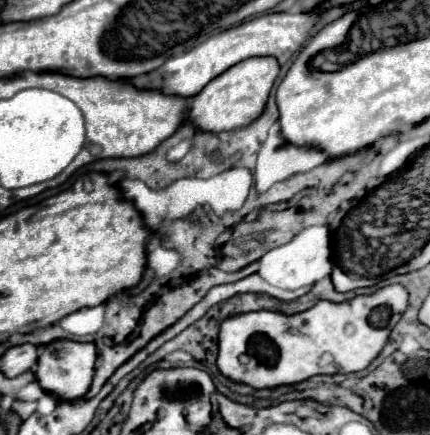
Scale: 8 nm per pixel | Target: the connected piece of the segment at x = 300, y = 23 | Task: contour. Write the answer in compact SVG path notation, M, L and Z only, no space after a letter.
M321 3L313 11L271 13L271 15L267 13L267 15L255 17L247 23L241 23L237 27L231 27L227 31L221 31L221 33L209 37L207 41L199 43L191 51L187 51L179 57L167 59L159 69L133 77L131 81L135 87L141 87L141 89L161 89L167 95L189 97L189 95L195 95L197 91L201 91L201 87L205 87L205 83L209 83L213 77L217 77L219 73L223 73L225 69L229 69L231 65L239 63L243 59L257 57L257 55L273 55L283 65L291 59L293 53L297 53L301 49L301 45L307 41L309 31L317 23L317 19L323 13L327 13L329 9L331 9L331 3Z

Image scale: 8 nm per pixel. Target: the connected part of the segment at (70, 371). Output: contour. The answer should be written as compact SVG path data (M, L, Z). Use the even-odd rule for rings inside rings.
M65 339L65 343L63 341L49 343L47 347L43 347L43 353L39 355L39 361L35 367L37 383L45 391L53 391L59 399L81 401L93 379L95 355L97 355L95 343L77 343L77 341L69 341L69 339Z

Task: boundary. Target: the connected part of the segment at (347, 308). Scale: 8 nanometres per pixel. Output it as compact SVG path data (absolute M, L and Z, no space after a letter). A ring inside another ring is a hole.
M387 285L375 295L359 295L345 303L321 301L297 315L241 313L221 323L217 367L223 377L253 389L295 385L321 373L357 373L379 357L407 305L409 293L405 287Z

